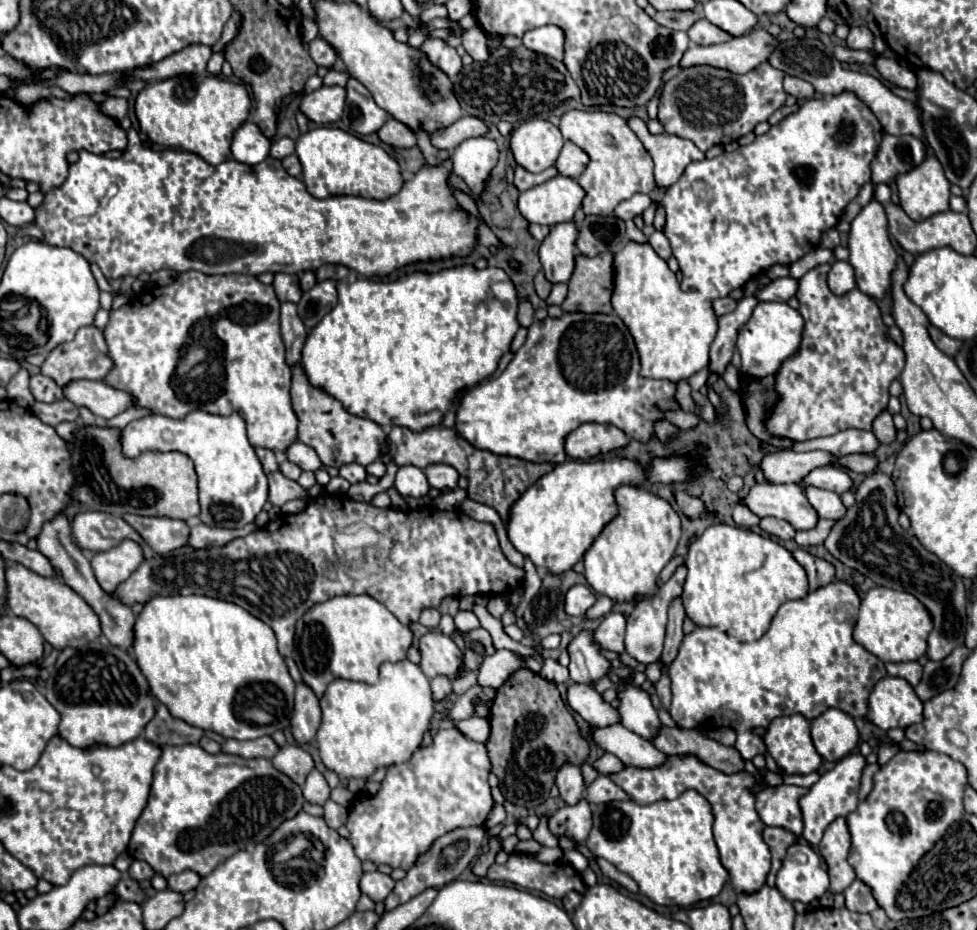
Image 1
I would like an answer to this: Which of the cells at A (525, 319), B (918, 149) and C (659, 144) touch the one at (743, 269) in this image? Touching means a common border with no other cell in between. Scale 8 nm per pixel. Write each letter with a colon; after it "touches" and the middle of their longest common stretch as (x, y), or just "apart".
A: apart
B: touches (874, 157)
C: touches (683, 171)

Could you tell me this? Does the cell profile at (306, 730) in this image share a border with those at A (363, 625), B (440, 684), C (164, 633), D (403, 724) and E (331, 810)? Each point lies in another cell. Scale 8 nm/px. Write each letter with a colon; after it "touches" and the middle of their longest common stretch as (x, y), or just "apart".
A: touches (310, 687)
B: apart
C: touches (293, 704)
D: touches (319, 722)
E: apart

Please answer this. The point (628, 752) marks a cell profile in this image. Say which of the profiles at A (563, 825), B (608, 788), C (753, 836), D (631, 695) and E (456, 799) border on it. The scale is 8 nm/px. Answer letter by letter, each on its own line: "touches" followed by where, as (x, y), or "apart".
A: apart
B: apart
C: touches (647, 768)
D: touches (635, 733)
E: apart

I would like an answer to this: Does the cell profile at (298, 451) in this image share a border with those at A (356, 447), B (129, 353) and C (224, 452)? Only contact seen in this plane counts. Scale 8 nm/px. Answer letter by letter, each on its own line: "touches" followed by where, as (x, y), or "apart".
A: touches (313, 449)
B: touches (289, 446)
C: apart

